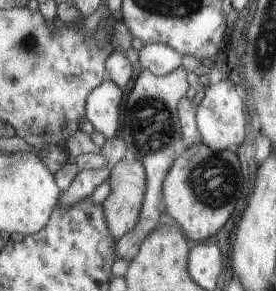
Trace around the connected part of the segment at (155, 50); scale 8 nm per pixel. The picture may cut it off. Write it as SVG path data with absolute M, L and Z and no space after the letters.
M162 43L144 44L139 51L139 65L157 76L163 76L182 66L183 55Z

